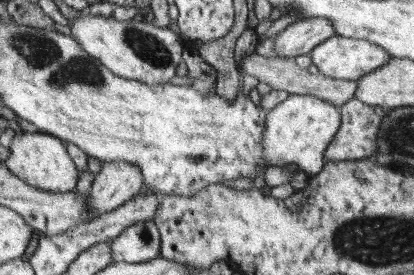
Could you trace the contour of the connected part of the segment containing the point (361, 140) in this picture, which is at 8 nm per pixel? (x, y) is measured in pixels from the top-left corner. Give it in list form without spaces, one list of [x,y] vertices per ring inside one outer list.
[[[349,99],[341,107],[343,123],[339,125],[339,133],[323,153],[325,161],[363,161],[365,157],[373,157],[379,149],[377,133],[381,121],[387,117],[387,109],[371,107],[357,99]]]

